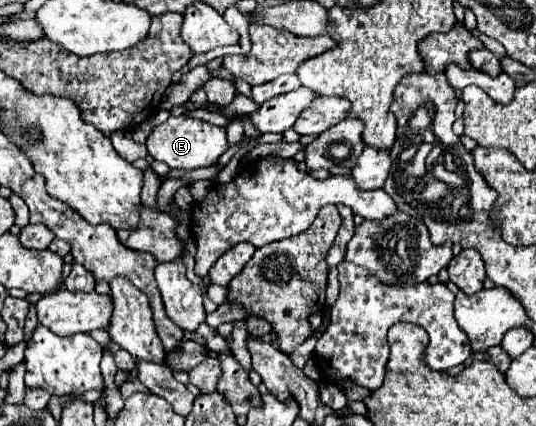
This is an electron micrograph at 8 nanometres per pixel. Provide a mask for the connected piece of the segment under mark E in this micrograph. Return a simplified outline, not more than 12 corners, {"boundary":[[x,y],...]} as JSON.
{"boundary":[[191,116],[153,128],[147,150],[169,168],[211,166],[225,128]]}

